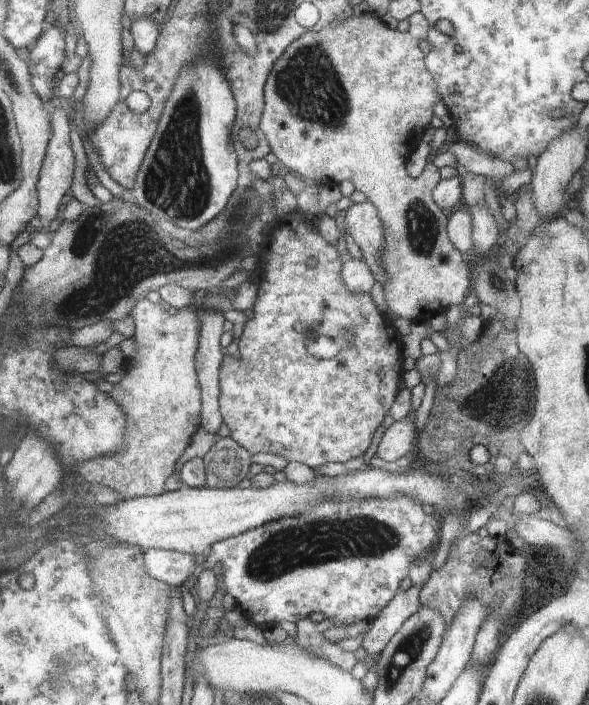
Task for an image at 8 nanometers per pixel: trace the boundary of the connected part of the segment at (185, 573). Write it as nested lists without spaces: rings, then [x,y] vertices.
[[[150,549],[146,553],[149,573],[173,587],[185,585],[196,574],[198,562],[193,554],[166,549]]]

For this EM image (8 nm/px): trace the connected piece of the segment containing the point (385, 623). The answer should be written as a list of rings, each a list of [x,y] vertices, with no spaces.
[[[412,585],[409,590],[400,591],[386,605],[380,614],[370,622],[369,631],[365,632],[361,646],[367,654],[378,655],[388,646],[392,637],[404,626],[422,606],[419,594],[420,586]]]

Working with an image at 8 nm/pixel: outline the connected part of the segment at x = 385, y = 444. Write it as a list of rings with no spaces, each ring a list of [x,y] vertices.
[[[410,419],[394,421],[384,434],[377,448],[377,456],[386,462],[396,462],[402,456],[406,456],[410,449],[415,449],[412,440],[416,432],[415,423]]]

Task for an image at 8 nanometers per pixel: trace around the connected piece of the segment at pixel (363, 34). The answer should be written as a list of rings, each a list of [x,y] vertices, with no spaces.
[[[372,11],[362,16],[353,15],[341,23],[335,21],[319,31],[307,31],[302,37],[298,37],[296,42],[292,42],[292,50],[288,50],[288,54],[283,54],[283,57],[279,58],[280,62],[275,62],[276,70],[272,69],[272,78],[267,78],[268,94],[263,94],[265,105],[261,114],[259,130],[261,138],[266,138],[268,144],[271,145],[271,152],[276,154],[290,173],[294,173],[304,180],[308,179],[310,182],[314,180],[318,186],[328,186],[328,188],[338,186],[344,180],[350,180],[356,189],[364,192],[367,199],[376,207],[379,217],[383,221],[384,234],[386,235],[381,261],[389,276],[389,284],[384,287],[384,296],[389,308],[388,313],[397,314],[398,317],[410,321],[428,321],[437,314],[446,313],[452,305],[456,306],[464,300],[466,288],[470,284],[470,270],[468,270],[466,262],[462,260],[461,252],[452,244],[447,234],[448,216],[442,213],[442,209],[433,200],[432,190],[441,180],[439,167],[434,166],[433,161],[430,160],[424,166],[420,176],[410,178],[406,174],[406,160],[410,160],[410,154],[417,147],[416,136],[418,136],[420,128],[426,128],[430,124],[432,114],[434,114],[432,106],[434,106],[434,102],[441,100],[434,76],[431,74],[430,68],[424,66],[424,54],[418,46],[418,38],[420,38],[420,34],[416,34],[416,38],[414,38],[414,32],[398,32],[398,29],[386,28],[380,20],[376,20],[372,16]]]

